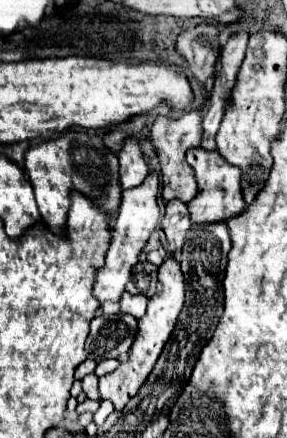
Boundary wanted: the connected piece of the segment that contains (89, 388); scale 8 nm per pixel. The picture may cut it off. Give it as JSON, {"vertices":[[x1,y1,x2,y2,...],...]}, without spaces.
{"vertices":[[94,373,86,375,82,379,82,391,88,399,99,400,98,377]]}

